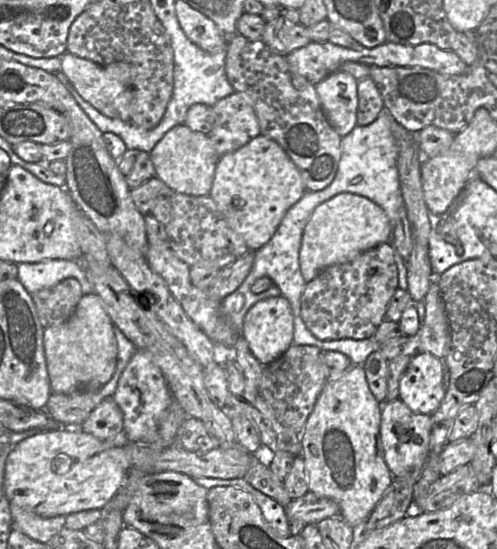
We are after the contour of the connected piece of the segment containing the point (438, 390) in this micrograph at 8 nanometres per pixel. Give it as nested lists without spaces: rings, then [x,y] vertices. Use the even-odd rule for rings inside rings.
[[[417,352],[399,382],[399,398],[415,413],[432,415],[444,396],[443,360]]]

